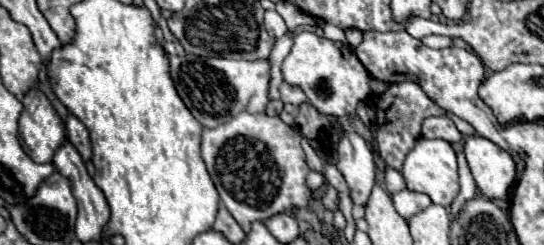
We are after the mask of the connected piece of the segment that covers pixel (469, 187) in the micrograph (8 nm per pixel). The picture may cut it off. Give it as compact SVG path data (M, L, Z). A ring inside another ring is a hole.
M458 154L458 170L460 170L460 194L456 196L456 200L454 200L452 206L450 206L450 214L452 214L454 218L458 216L460 208L462 208L470 198L474 198L474 194L476 194L476 184L474 184L474 178L472 178L472 174L470 174L470 168L468 168L468 164L466 164L464 154Z

